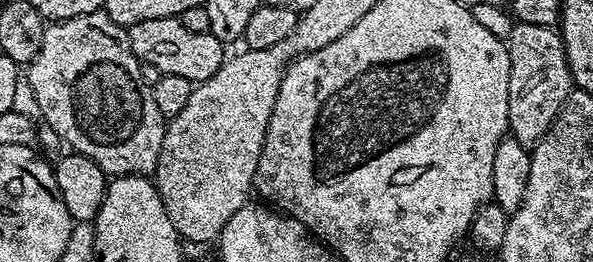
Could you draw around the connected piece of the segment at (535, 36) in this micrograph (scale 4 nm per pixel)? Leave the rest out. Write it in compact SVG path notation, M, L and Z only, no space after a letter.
M517 22L511 28L507 45L511 60L511 76L507 84L509 134L519 140L519 144L532 148L549 131L561 105L575 89L567 64L565 41L552 26Z

